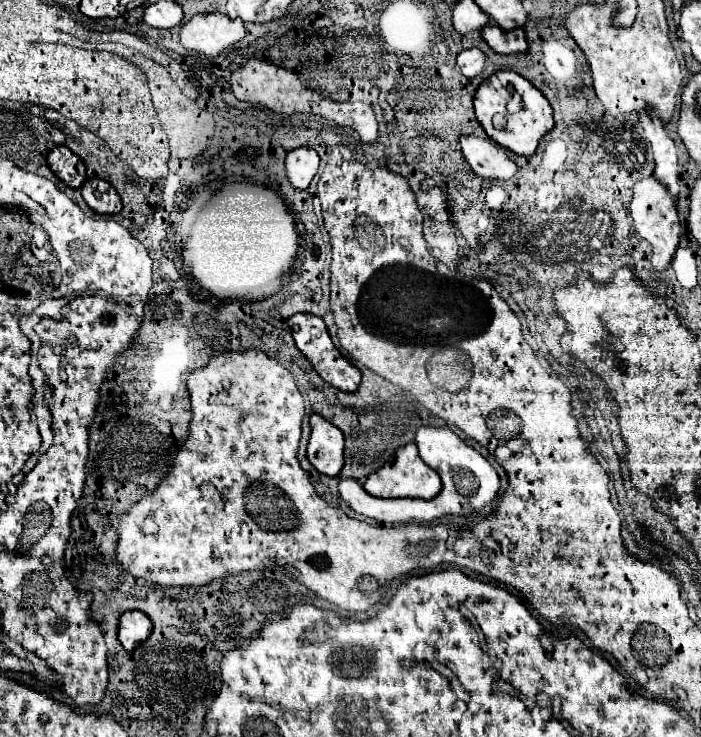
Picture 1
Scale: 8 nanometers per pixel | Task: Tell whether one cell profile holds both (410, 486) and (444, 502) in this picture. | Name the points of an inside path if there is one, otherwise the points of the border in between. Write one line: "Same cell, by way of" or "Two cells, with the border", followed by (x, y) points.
Two cells, with the border (372, 495), (373, 497), (380, 498), (419, 498), (429, 500), (441, 492), (442, 481), (439, 474), (421, 459), (417, 448)

